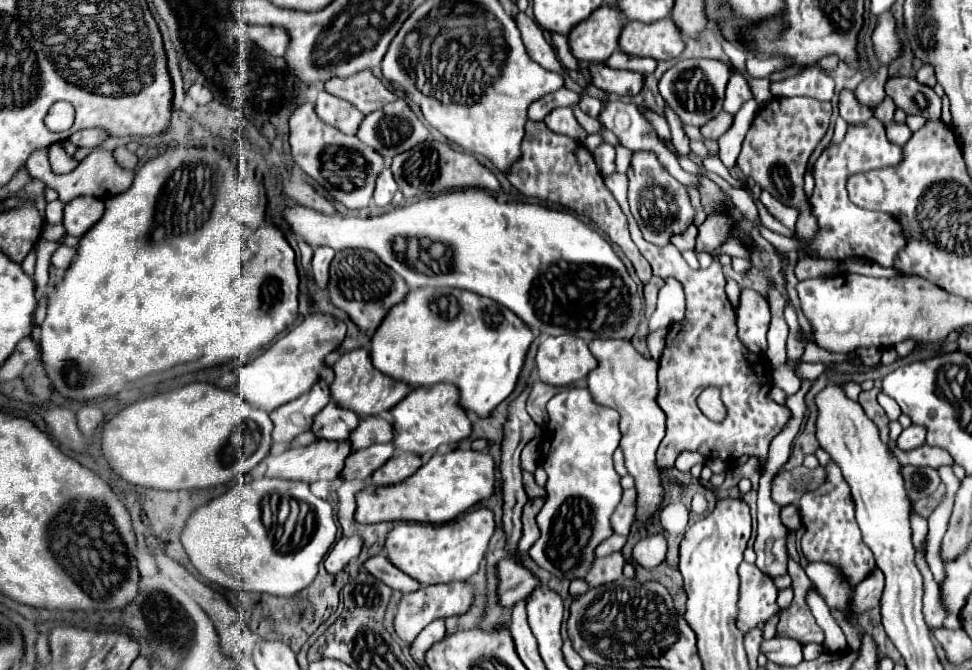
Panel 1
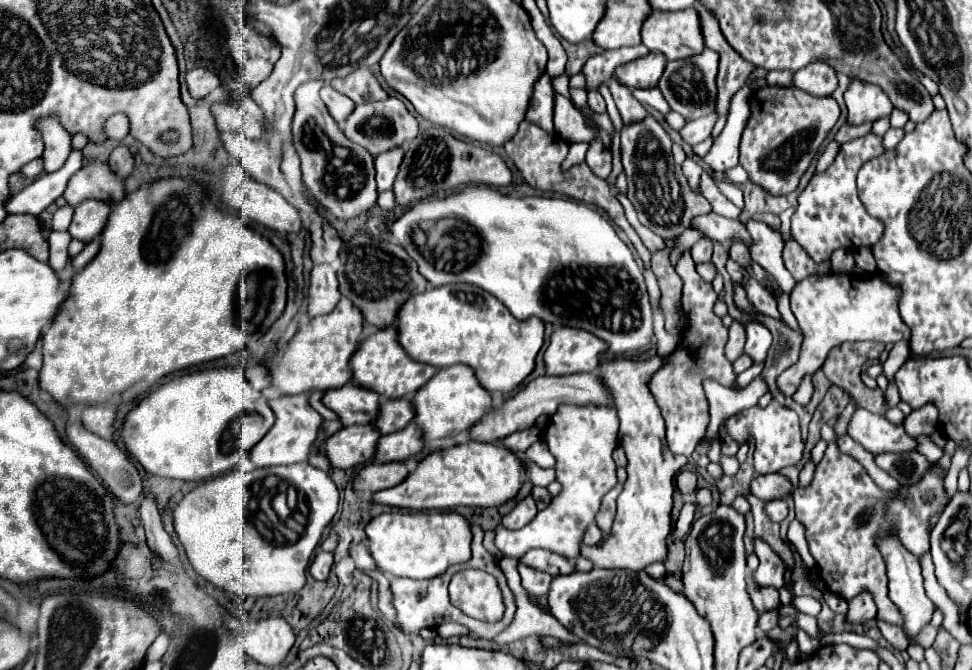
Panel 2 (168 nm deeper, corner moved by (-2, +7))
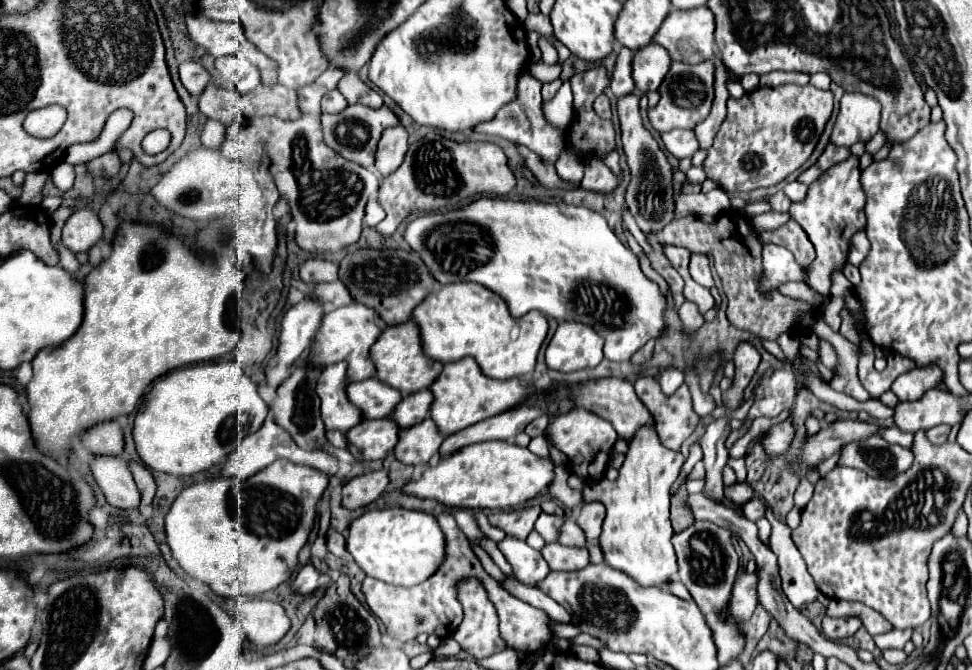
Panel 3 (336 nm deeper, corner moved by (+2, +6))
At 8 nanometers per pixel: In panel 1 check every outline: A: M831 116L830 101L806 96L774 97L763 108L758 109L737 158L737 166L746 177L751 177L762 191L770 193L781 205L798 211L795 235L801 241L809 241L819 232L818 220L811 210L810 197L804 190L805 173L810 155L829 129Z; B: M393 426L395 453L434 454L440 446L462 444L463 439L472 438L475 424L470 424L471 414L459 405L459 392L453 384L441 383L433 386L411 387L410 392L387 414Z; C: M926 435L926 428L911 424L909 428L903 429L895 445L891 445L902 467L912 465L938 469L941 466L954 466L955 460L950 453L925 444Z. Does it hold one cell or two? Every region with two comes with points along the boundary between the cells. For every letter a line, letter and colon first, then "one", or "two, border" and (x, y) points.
A: one
B: one
C: two, border (924, 444), (907, 450), (902, 450), (895, 446)

